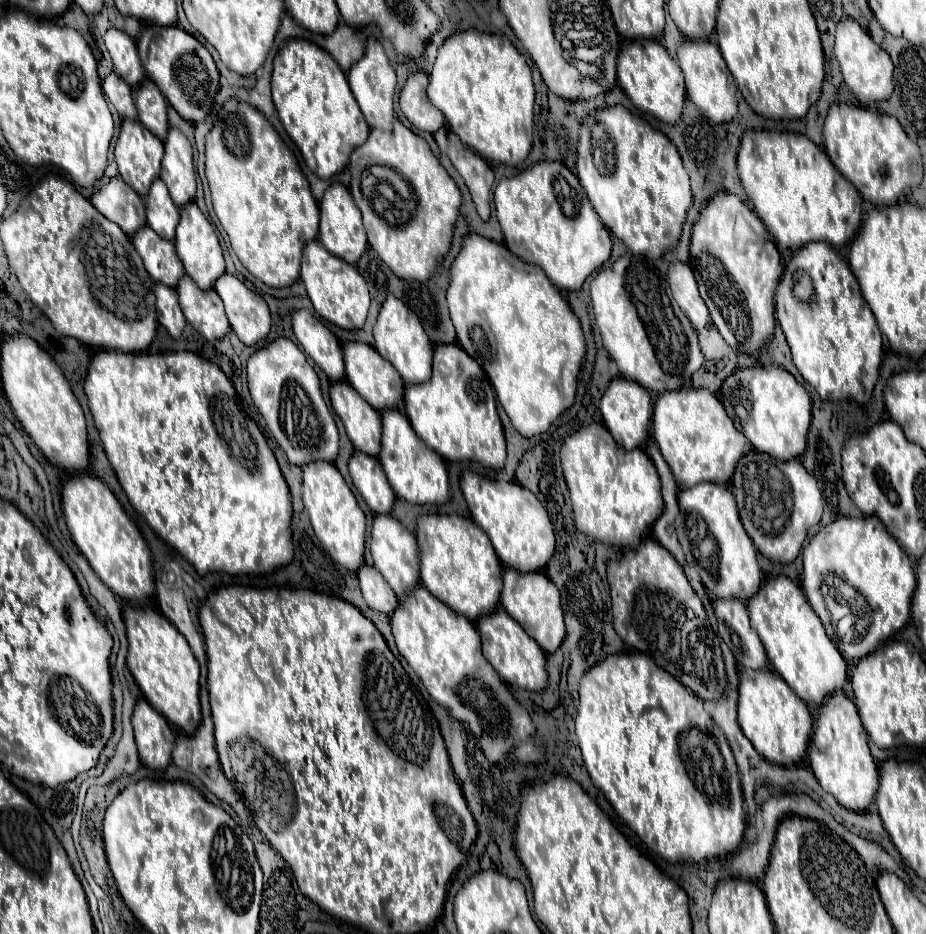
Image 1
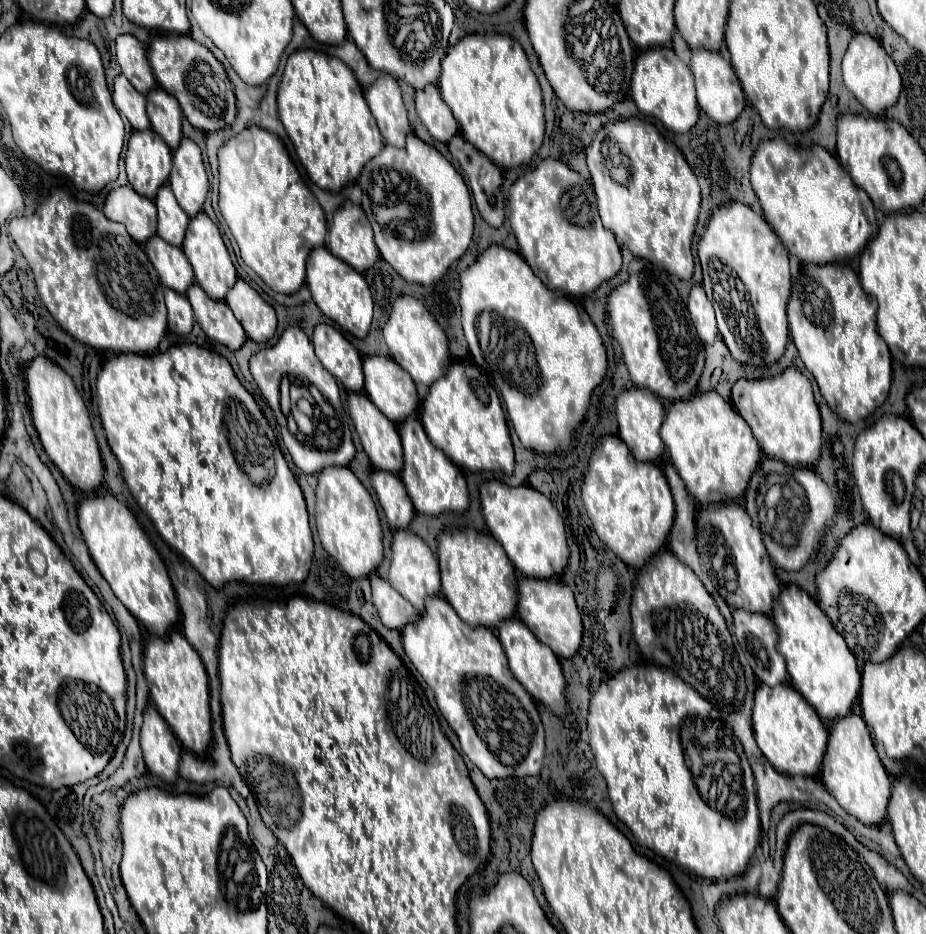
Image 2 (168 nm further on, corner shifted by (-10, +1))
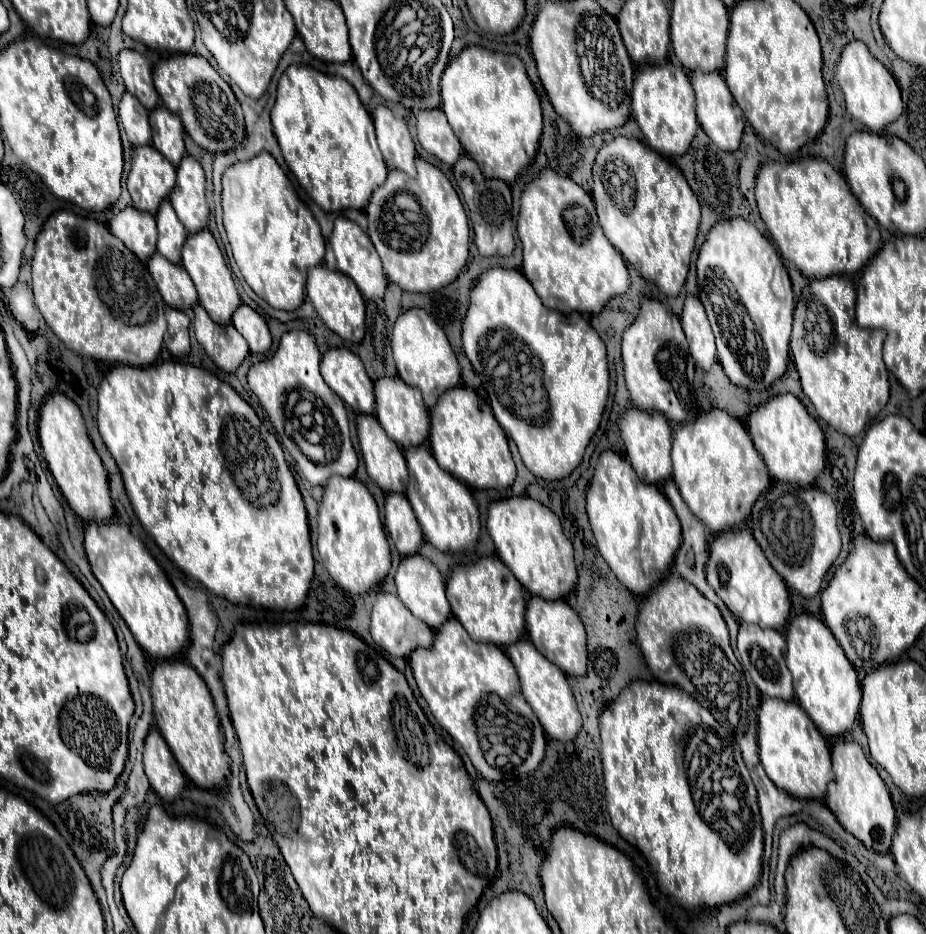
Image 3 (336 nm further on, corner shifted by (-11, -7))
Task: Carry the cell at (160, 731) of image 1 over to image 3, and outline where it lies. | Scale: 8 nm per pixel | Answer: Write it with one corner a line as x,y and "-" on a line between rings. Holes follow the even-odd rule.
150,729
144,747
144,771
152,789
164,799
174,801
186,785
186,777
174,759
170,747
156,729

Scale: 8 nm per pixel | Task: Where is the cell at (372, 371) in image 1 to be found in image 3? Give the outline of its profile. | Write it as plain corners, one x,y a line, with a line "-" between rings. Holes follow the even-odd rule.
380,377
374,383
374,395
376,395
374,415
390,439
394,439
402,449
408,449
412,445
422,445
426,441
430,431
430,417
428,409
424,407
420,391
408,387
400,377

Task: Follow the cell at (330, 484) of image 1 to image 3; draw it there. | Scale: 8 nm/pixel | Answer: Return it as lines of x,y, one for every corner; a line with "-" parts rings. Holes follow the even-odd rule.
332,477
318,509
318,553
330,577
350,593
366,593
390,571
388,539
374,497
352,477

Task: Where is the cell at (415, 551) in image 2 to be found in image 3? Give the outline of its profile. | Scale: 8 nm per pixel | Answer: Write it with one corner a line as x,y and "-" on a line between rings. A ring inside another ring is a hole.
416,553
416,555
410,555
408,559
400,561
400,567
396,571
396,589
398,589
400,601
418,619
428,623
428,627
438,629
450,617
450,603
444,593
444,579
442,579
440,571
436,569
436,565
430,559
426,559
424,555

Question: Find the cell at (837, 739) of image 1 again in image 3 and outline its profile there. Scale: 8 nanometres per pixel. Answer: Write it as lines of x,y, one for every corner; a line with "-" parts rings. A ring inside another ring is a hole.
842,737
832,747
832,765
836,779
828,785
826,805
830,807
830,811
834,811
848,833
858,837
866,847
874,847
878,853
886,853
890,849
890,839
896,831
896,809
892,805
886,783
866,759
860,743
844,739
848,737

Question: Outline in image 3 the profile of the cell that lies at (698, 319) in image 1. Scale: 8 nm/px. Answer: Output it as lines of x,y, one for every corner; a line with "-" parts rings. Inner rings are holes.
688,295
684,303
684,311
680,315
684,333
690,343
690,353
698,367
710,369
716,359
716,341
710,327
710,321
706,317
704,305
696,295

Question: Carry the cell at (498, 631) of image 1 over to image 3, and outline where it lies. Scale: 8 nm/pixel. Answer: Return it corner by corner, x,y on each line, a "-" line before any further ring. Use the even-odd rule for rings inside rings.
520,639
512,643
512,647
506,647
506,655
514,663
520,685
522,685
522,695
526,697
528,705
540,719
546,735
562,743
572,741
582,727
582,717
578,713
578,707
576,707
566,675
554,663
548,663
548,659
544,659
544,655
540,655
540,651
536,651
536,647
528,643
528,639

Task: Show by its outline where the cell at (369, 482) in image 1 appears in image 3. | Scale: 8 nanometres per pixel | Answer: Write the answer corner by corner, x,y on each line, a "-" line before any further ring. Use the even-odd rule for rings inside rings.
388,493
384,511
386,511
384,525
398,553
400,555
416,553
420,543
424,541
424,535
420,531
420,525
416,523
416,515
408,499
404,499
402,493

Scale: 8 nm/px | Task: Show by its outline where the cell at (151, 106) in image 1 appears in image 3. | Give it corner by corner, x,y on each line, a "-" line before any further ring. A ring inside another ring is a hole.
164,105
150,111
150,127
152,127
152,145
172,163
180,165
186,155
184,149
184,125
178,115
172,115

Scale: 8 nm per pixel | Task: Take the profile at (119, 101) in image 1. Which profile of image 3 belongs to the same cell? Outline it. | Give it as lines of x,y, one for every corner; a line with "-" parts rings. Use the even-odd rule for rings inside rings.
128,91
122,95
118,105
118,115
124,125
124,131
128,135
128,141
136,145
148,145
150,143
150,125
148,125
148,111
146,107

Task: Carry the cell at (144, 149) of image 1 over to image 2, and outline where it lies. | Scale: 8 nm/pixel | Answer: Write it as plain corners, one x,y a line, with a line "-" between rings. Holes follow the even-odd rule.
133,131
127,143
125,169
129,185
143,197
155,199
171,173
171,149
155,131

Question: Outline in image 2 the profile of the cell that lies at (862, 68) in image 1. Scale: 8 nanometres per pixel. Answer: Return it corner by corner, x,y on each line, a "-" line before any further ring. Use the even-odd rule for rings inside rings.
853,35
849,47
843,55
841,71
843,71
845,87
873,117
881,117
885,113
885,109
889,109
897,103
899,93
901,93
901,75
893,63
893,59
885,53
881,43
877,39
873,39
871,35

